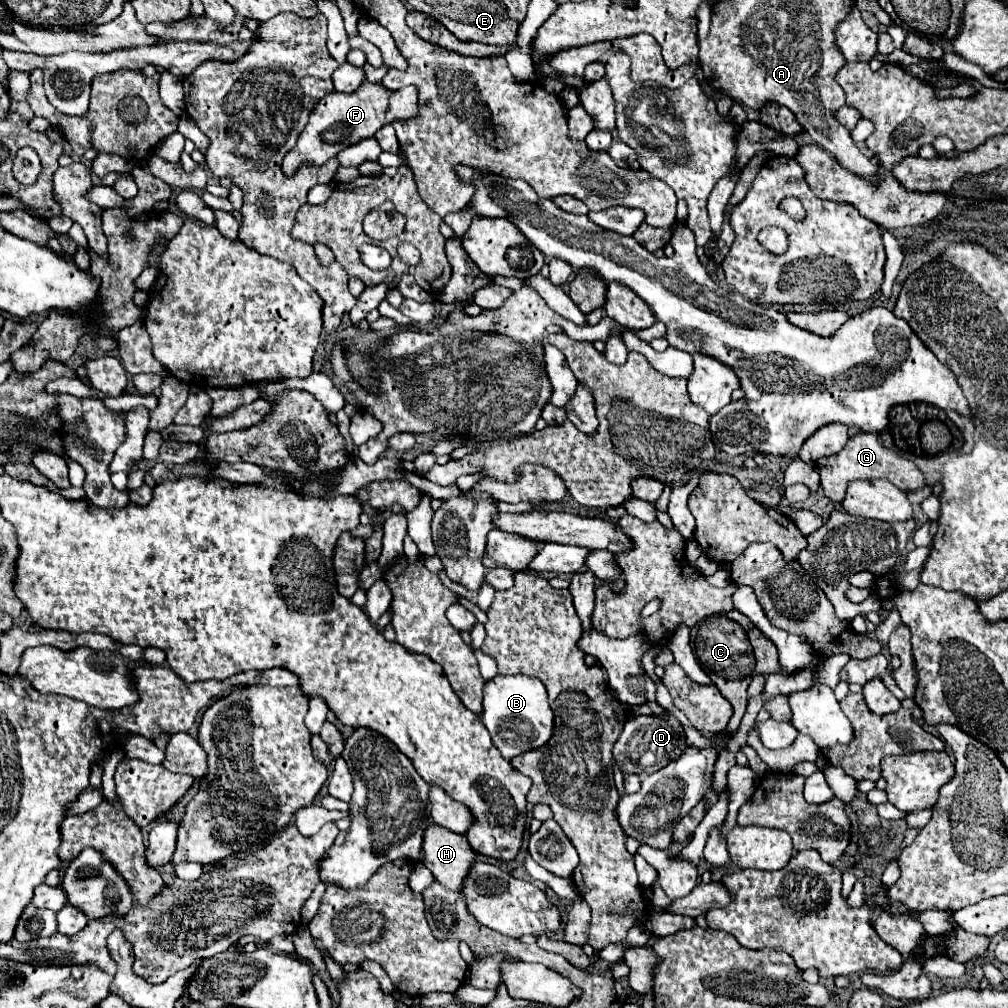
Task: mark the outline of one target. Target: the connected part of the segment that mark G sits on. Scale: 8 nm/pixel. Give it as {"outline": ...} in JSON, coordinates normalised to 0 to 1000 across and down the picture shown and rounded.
{"outline":[[[850,431],[846,433],[840,442],[824,452],[814,454],[813,458],[809,458],[813,472],[814,472],[814,484],[818,488],[818,492],[830,500],[834,500],[838,496],[838,484],[842,478],[846,476],[868,476],[868,474],[878,474],[884,480],[888,480],[892,486],[896,488],[904,488],[910,486],[914,482],[918,482],[918,474],[916,468],[900,454],[894,454],[890,448],[882,446],[876,437],[872,433],[860,433],[860,431]]]}

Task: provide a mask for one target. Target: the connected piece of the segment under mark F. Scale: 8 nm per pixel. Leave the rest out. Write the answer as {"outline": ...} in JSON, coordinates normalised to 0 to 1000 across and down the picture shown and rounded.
{"outline":[[[362,79],[348,93],[330,91],[328,95],[316,99],[313,109],[309,111],[309,119],[305,121],[301,135],[297,135],[297,143],[281,159],[281,171],[289,175],[289,171],[293,171],[293,167],[297,167],[297,163],[305,159],[320,163],[326,157],[334,155],[340,147],[354,143],[356,139],[370,137],[372,131],[378,129],[380,125],[390,123],[392,119],[412,117],[414,113],[416,113],[416,89],[412,85],[402,85],[400,89],[388,91],[380,83],[368,83]]]}

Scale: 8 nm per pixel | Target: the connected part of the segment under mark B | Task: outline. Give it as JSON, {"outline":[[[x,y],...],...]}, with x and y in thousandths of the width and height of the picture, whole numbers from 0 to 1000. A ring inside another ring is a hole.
{"outline":[[[511,669],[491,671],[479,683],[479,718],[485,724],[489,738],[499,752],[507,754],[513,748],[539,740],[549,726],[549,706],[543,698],[543,687],[535,673]]]}

